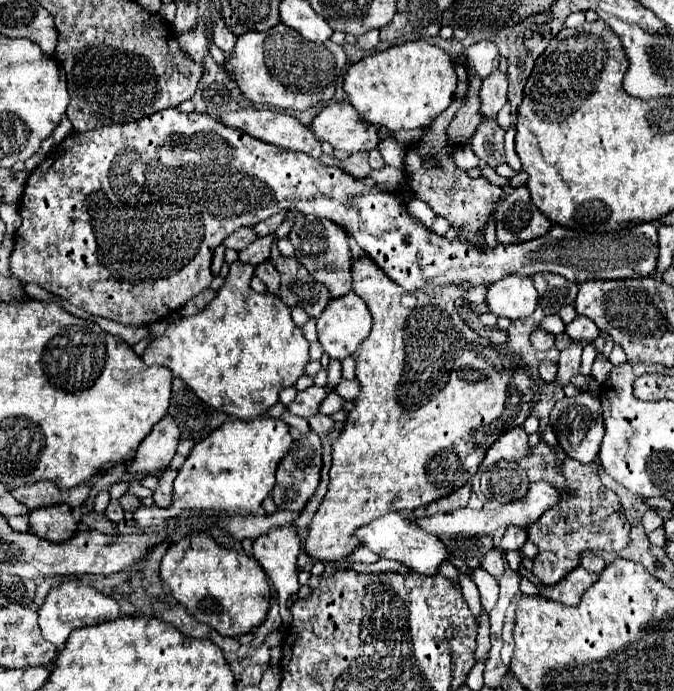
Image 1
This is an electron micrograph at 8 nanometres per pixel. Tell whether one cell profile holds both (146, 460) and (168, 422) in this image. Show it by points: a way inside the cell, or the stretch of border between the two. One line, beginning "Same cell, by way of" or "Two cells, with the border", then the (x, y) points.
Same cell, by way of (164, 447)

